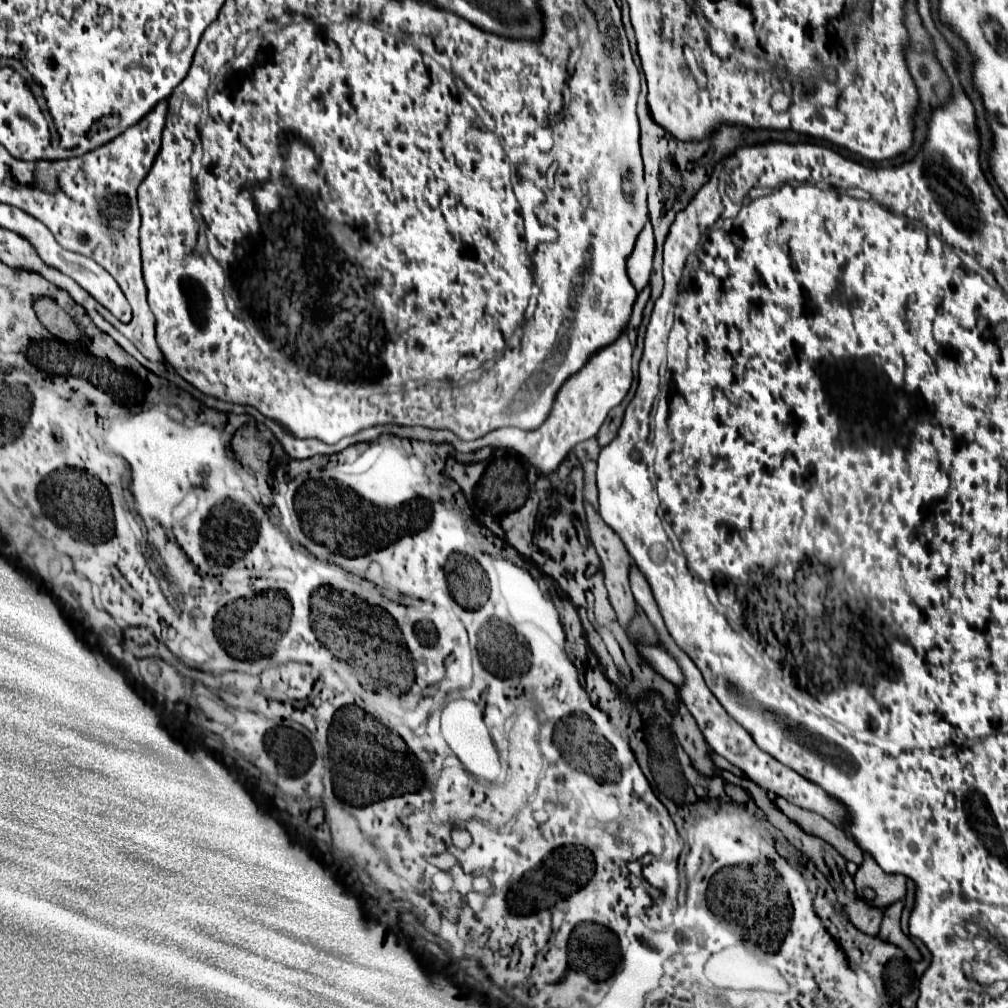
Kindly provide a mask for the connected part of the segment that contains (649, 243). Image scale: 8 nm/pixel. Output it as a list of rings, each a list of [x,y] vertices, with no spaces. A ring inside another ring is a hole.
[[[647,219],[645,227],[637,235],[633,251],[627,257],[627,275],[629,275],[629,279],[631,279],[637,293],[641,293],[643,287],[649,285],[651,271],[653,271],[653,253],[655,253],[653,225]]]

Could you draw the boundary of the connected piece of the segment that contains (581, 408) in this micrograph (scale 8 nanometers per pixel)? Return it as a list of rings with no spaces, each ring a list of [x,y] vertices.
[[[623,331],[611,345],[595,351],[589,357],[589,361],[563,383],[563,387],[559,389],[559,393],[553,401],[553,409],[541,427],[537,427],[533,431],[525,431],[519,427],[501,427],[501,429],[489,431],[487,435],[475,439],[475,441],[463,441],[461,437],[457,437],[453,433],[453,437],[451,437],[453,447],[463,453],[475,451],[485,445],[503,447],[503,449],[511,449],[511,451],[519,453],[527,463],[535,465],[545,475],[555,471],[557,465],[563,461],[563,457],[577,443],[593,437],[599,431],[599,427],[603,425],[611,407],[621,403],[623,397],[627,395],[631,381],[633,381],[631,353],[633,353],[633,347],[629,343],[627,331]]]

